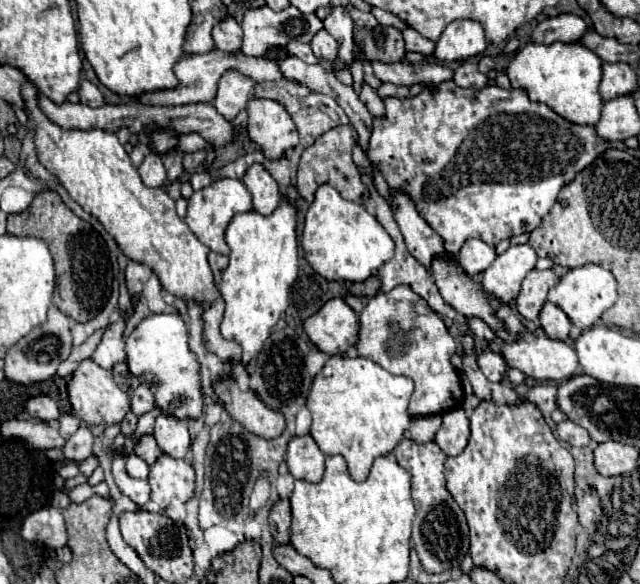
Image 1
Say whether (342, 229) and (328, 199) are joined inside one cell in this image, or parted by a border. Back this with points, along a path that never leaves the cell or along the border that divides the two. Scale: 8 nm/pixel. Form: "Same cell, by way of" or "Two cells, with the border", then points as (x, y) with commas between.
Same cell, by way of (336, 214)

